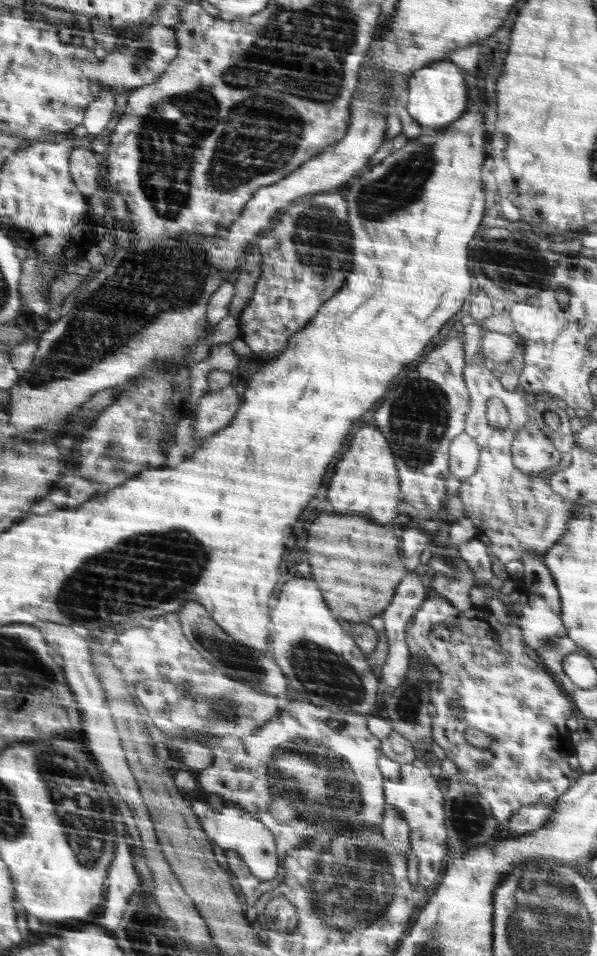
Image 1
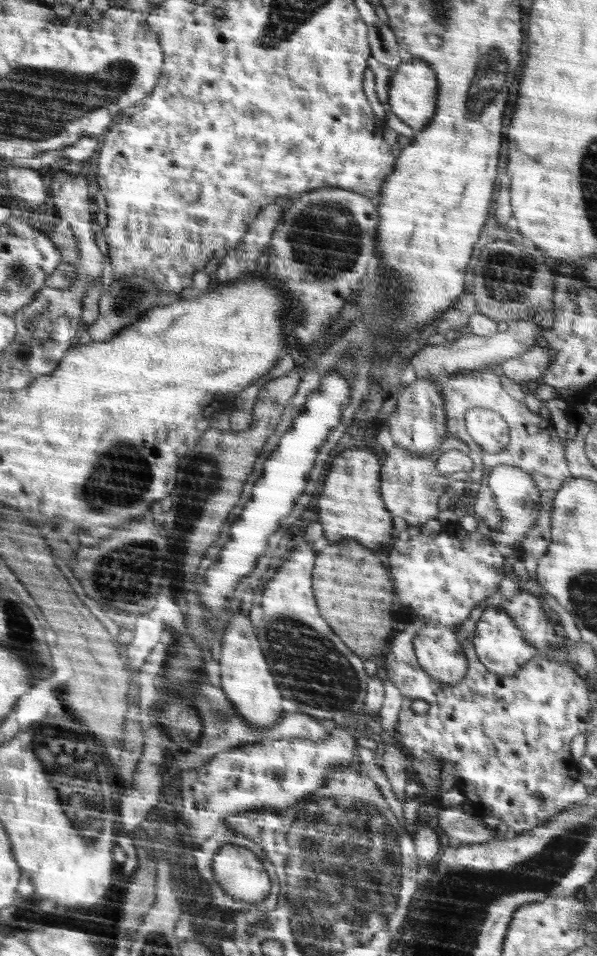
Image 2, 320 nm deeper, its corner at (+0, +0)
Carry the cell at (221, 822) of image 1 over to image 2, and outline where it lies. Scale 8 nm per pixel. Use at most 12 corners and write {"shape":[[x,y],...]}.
{"shape":[[232,841],[215,855],[226,894],[260,902],[270,878],[258,857]]}

